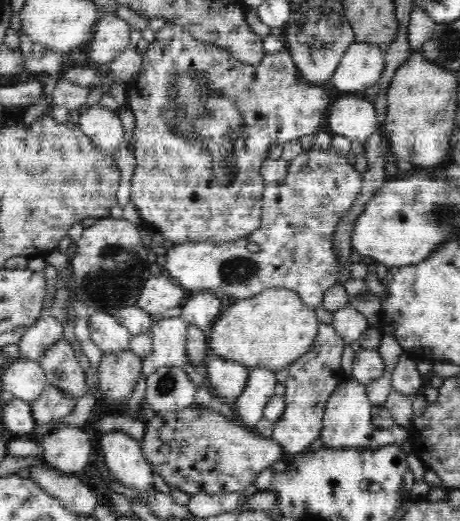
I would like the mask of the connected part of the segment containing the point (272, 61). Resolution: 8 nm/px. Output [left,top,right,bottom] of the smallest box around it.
[125,22,334,244]

